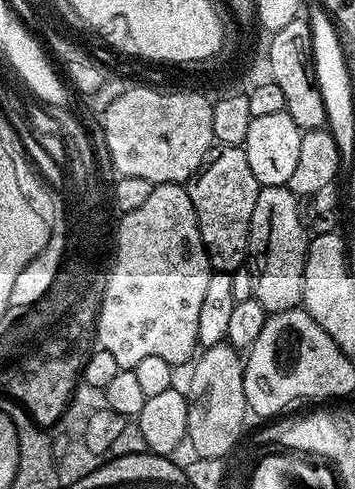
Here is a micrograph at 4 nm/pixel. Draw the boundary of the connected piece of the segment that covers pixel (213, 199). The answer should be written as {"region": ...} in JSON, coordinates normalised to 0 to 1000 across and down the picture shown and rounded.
{"region":[[[623,297],[592,309],[566,344],[527,370],[527,389],[561,460],[566,491],[600,554],[676,554],[701,538],[701,470],[718,403],[738,378],[696,337],[687,299]]]}

